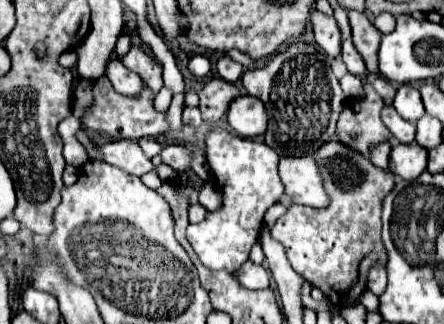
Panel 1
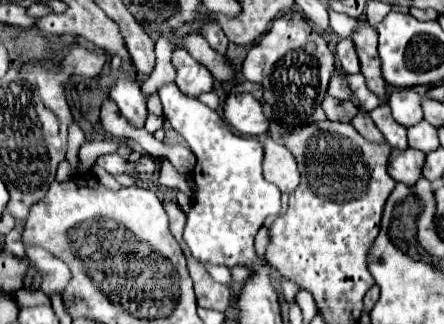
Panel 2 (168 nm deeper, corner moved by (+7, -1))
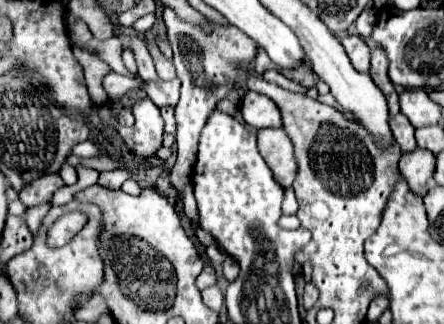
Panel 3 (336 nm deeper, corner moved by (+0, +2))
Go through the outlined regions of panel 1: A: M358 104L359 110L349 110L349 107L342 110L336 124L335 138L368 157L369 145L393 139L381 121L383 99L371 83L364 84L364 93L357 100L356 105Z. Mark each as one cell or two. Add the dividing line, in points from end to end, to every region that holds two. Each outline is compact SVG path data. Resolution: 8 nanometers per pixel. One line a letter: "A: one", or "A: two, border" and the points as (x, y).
A: one

